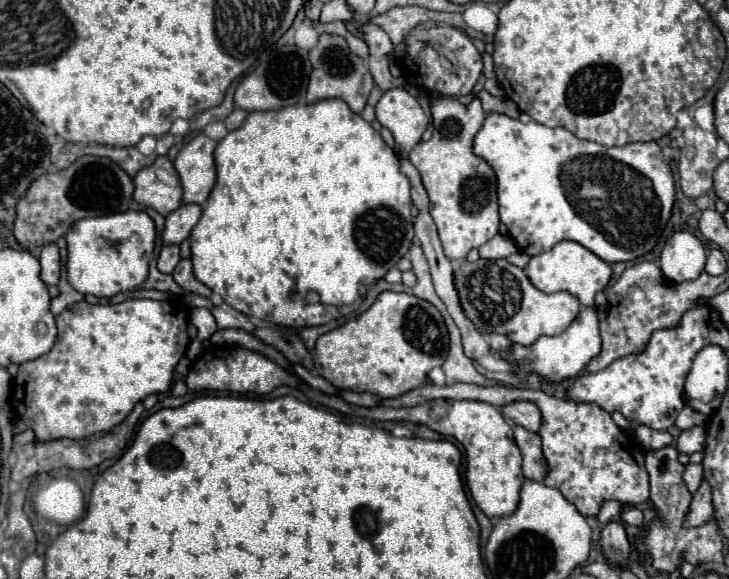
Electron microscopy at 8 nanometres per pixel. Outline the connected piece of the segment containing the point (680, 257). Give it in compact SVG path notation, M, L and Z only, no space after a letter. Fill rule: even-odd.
M675 232L659 258L659 266L667 280L681 284L685 280L695 280L705 268L705 248L697 236L691 232Z

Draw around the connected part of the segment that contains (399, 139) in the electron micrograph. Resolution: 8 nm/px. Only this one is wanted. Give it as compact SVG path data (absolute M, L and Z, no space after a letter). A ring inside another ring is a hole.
M391 88L383 92L375 106L377 120L395 136L395 152L407 158L411 148L421 140L429 118L423 112L415 96L403 88Z

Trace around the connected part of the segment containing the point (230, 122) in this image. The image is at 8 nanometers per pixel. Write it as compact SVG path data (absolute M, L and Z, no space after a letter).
M235 108L227 118L225 118L225 126L227 126L227 130L237 130L241 124L243 124L243 120L247 118L247 112L245 110L241 110L241 108Z

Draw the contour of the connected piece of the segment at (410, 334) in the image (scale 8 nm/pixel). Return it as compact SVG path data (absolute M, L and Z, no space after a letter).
M381 292L367 312L363 312L355 320L349 320L341 328L323 334L317 340L315 370L339 390L371 392L381 398L395 398L413 388L419 388L427 380L429 370L445 362L447 350L449 350L449 334L443 316L433 304L411 294Z

